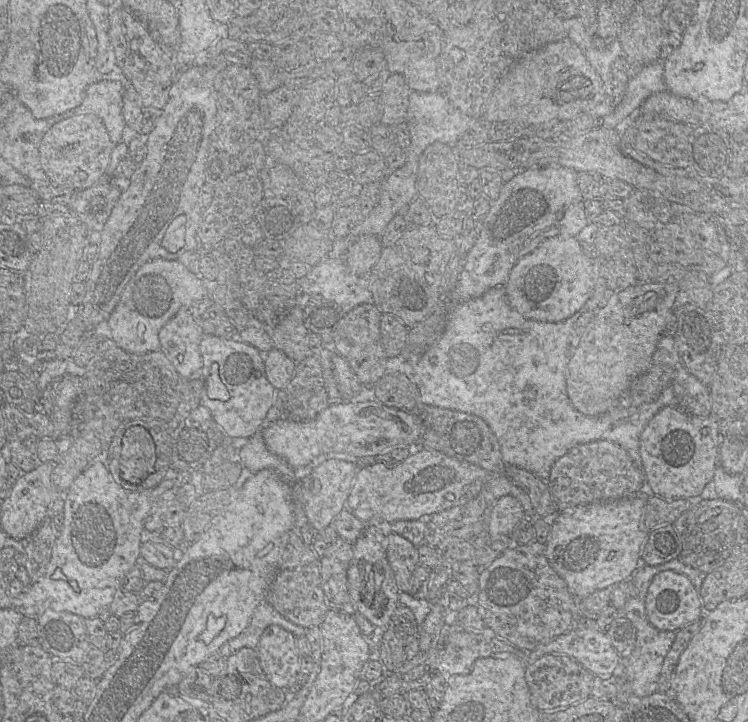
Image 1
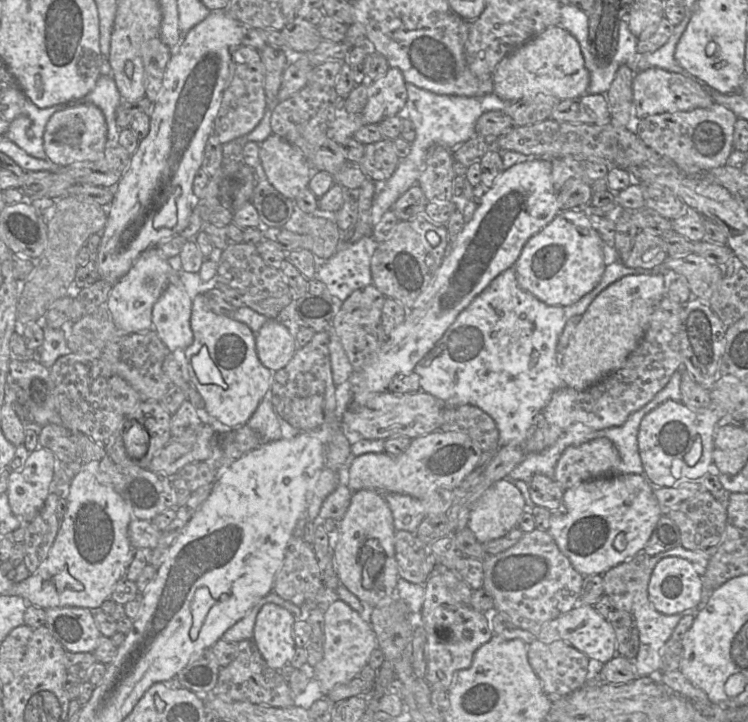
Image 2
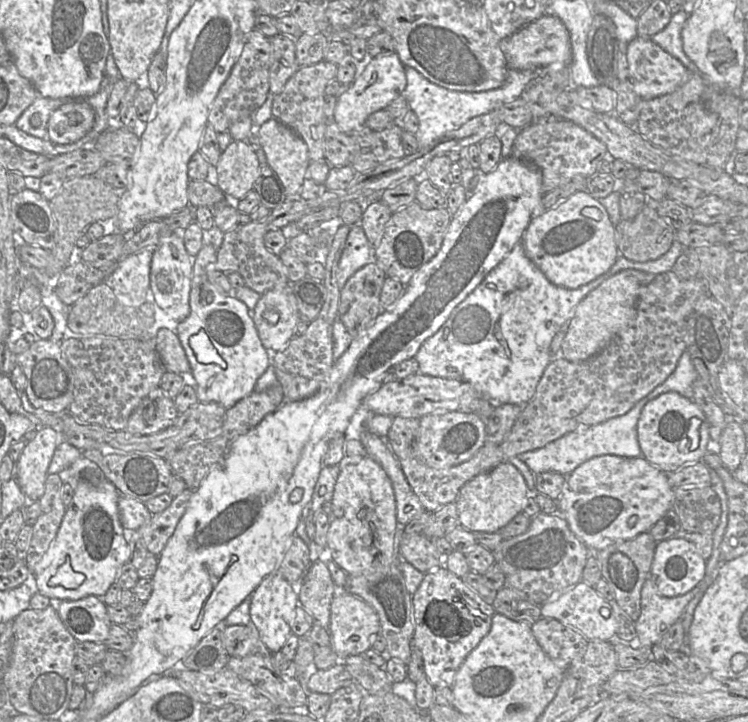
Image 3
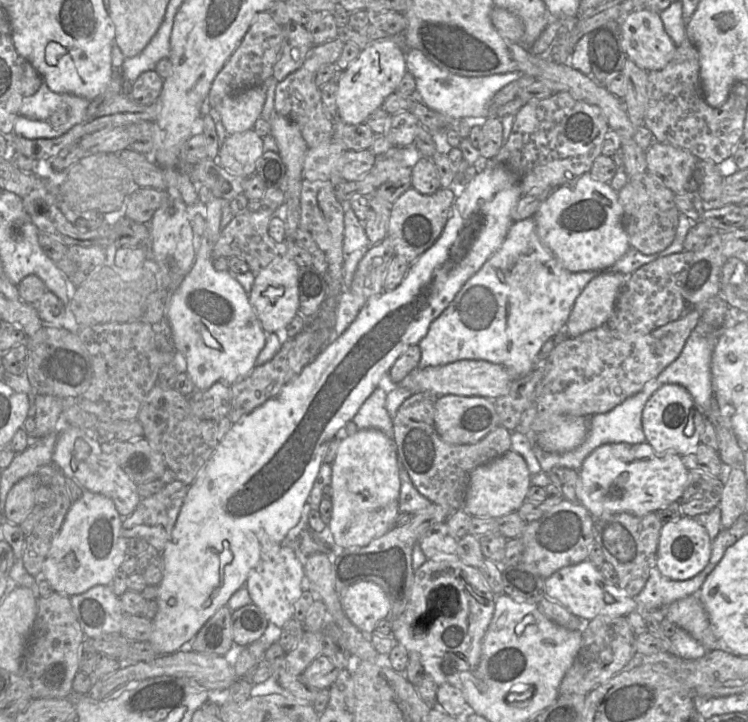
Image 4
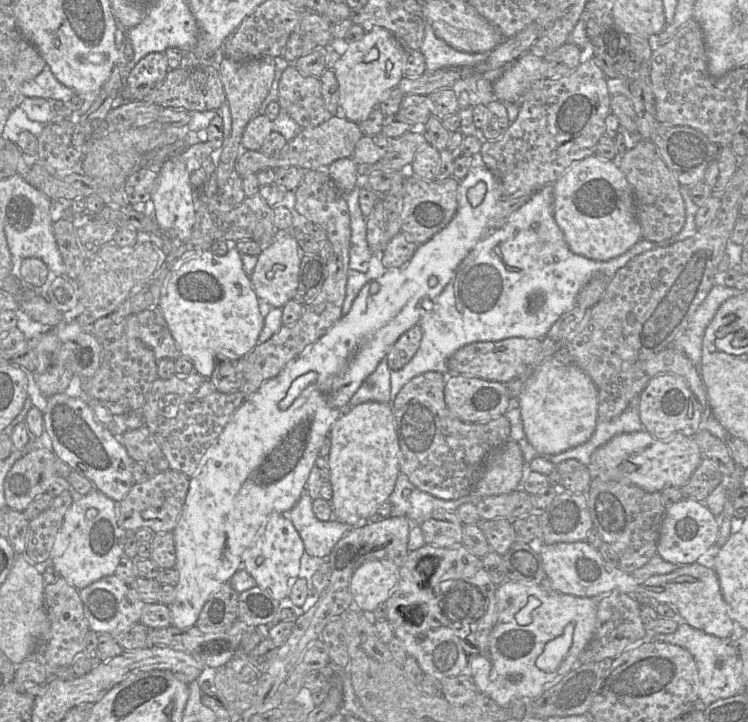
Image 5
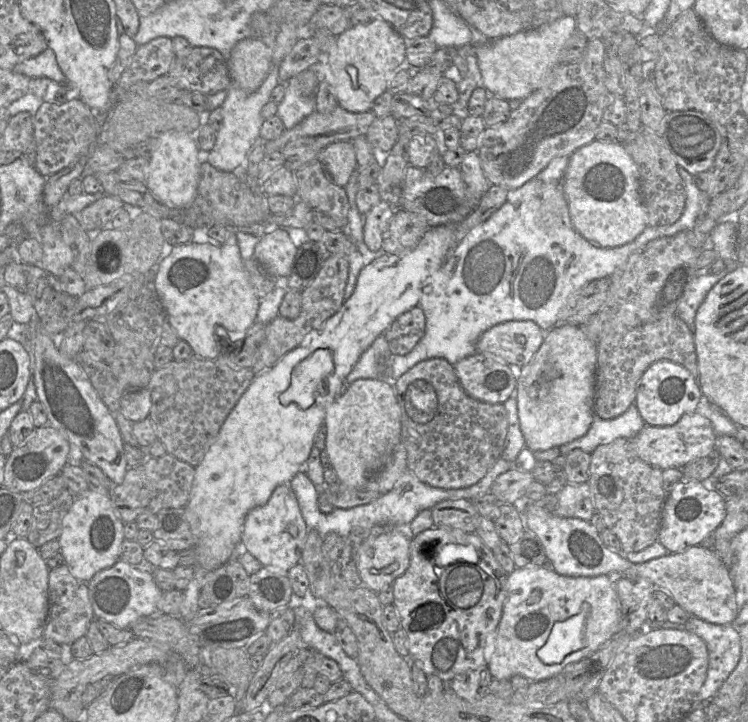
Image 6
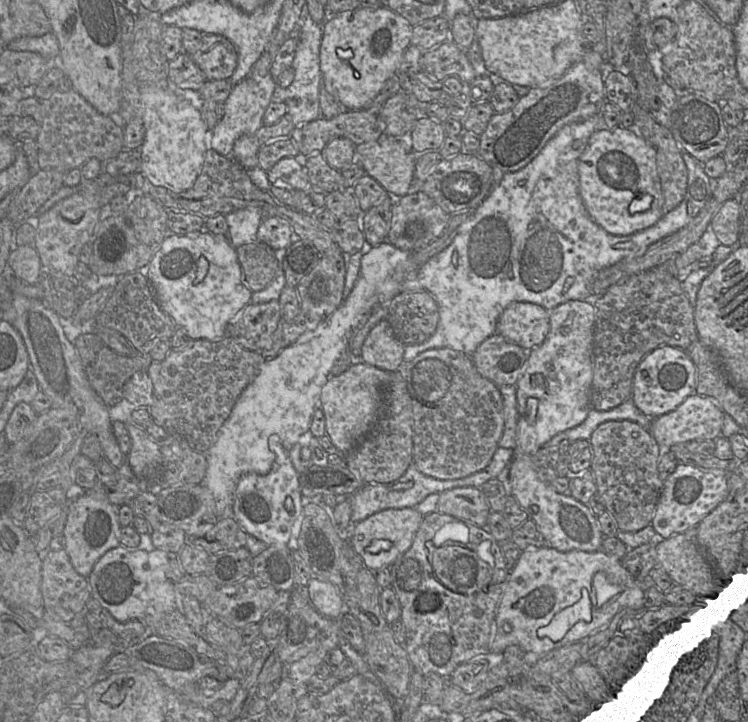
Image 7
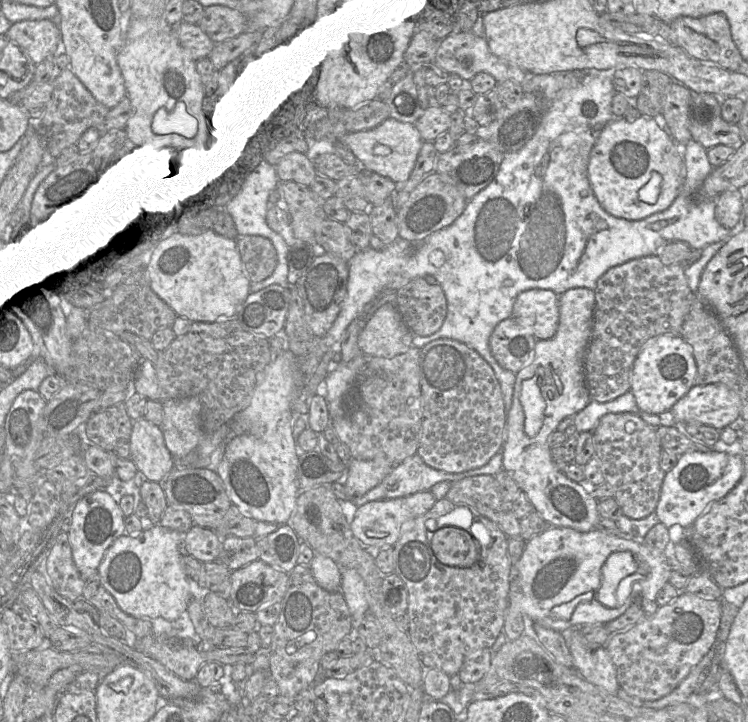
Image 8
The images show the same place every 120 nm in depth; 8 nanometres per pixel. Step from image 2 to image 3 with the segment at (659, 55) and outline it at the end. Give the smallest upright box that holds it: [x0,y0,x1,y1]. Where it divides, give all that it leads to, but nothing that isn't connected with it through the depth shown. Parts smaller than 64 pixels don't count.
[652,9,702,76]

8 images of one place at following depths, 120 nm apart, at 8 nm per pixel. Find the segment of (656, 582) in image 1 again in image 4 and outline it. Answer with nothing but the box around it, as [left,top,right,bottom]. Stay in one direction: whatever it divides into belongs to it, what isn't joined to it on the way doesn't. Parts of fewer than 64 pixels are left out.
[656,517,712,581]

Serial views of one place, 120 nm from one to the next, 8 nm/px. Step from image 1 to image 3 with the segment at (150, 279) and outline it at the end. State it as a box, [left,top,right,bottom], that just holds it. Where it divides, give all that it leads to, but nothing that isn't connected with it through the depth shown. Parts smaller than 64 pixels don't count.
[110,248,154,307]

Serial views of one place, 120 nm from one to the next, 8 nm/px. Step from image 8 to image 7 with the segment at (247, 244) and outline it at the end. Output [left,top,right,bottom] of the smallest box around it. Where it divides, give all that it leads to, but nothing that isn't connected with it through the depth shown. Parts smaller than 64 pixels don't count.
[236,240,278,292]

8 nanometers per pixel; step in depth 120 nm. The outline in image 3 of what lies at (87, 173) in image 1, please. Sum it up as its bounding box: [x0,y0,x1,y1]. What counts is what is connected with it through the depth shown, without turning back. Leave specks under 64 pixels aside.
[47,100,95,144]

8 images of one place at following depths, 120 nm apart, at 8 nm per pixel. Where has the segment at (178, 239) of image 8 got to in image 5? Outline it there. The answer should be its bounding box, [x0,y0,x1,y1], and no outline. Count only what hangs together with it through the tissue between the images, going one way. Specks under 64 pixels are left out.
[159,241,264,378]

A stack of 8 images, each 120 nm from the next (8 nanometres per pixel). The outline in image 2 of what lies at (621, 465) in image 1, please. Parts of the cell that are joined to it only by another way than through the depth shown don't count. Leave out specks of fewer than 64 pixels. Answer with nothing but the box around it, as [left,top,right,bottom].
[554,438,620,490]

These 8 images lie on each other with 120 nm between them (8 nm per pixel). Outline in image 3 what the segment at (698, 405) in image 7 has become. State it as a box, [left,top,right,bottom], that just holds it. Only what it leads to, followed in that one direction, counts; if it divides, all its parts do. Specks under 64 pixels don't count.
[558,455,674,553]

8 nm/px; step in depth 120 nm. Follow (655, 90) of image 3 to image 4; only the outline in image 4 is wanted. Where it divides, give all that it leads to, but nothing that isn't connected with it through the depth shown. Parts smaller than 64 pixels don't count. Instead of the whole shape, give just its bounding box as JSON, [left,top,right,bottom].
[620,8,676,72]

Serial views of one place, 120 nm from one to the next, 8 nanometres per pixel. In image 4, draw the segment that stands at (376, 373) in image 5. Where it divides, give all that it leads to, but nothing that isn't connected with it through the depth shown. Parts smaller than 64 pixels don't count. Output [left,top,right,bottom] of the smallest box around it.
[352,384,394,440]

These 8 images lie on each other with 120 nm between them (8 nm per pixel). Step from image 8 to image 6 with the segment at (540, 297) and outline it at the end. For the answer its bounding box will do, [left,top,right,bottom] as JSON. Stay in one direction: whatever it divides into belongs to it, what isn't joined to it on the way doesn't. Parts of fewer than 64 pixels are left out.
[475,320,545,366]

